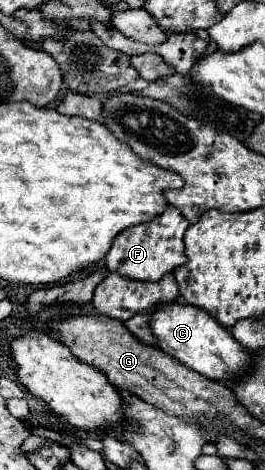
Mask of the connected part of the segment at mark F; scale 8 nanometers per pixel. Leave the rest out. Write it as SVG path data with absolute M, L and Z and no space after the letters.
M168 205L162 215L156 215L154 219L150 219L146 223L120 231L120 235L116 235L112 247L106 255L108 271L116 271L124 277L140 279L140 281L162 279L162 275L172 273L176 267L186 263L182 237L184 237L184 231L188 225L190 225L188 219L184 219L184 215L176 207Z

